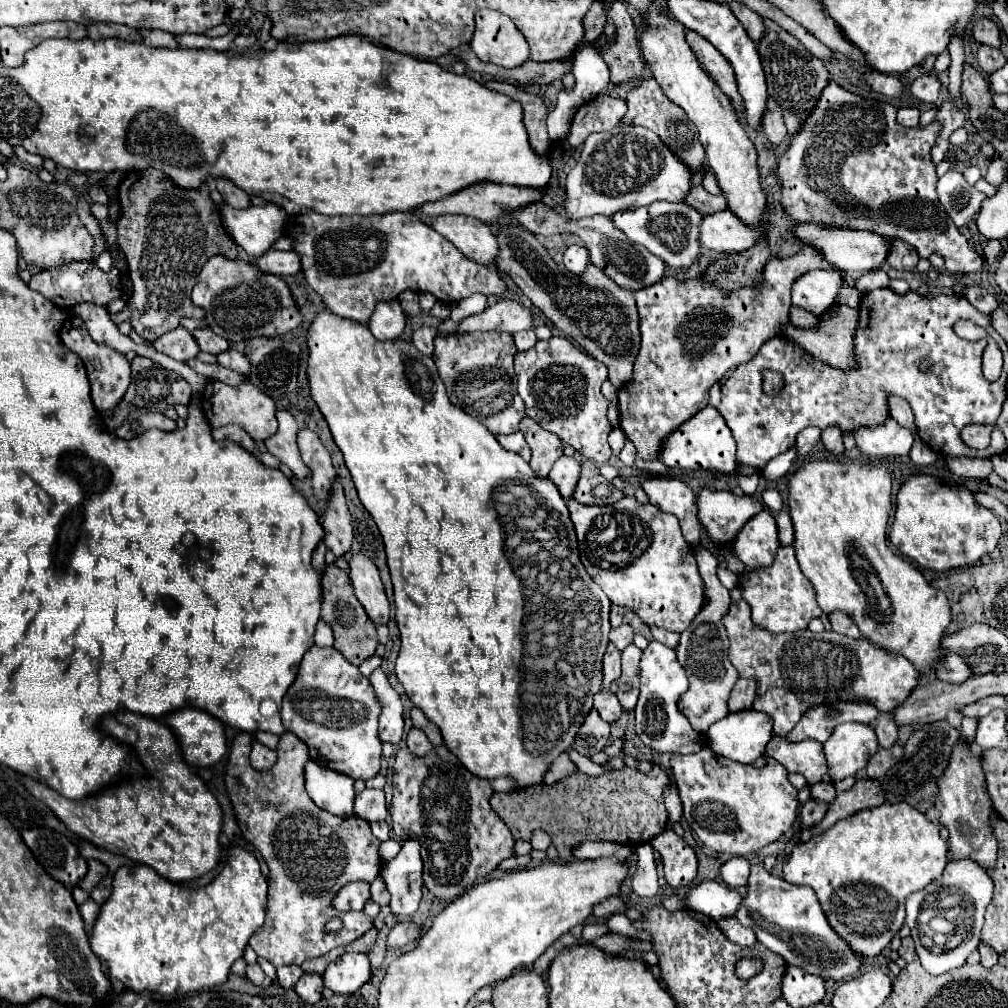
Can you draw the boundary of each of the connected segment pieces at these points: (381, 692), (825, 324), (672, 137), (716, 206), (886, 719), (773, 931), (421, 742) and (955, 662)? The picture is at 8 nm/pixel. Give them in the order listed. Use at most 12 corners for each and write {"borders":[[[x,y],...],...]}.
{"borders":[[[377,668],[369,676],[381,702],[379,738],[399,744],[403,702]],[[833,304],[813,328],[781,332],[813,358],[853,366],[857,310]],[[655,78],[627,94],[625,124],[641,124],[695,170],[705,152],[687,114]],[[693,186],[685,204],[701,214],[727,208],[721,194],[713,196],[703,186]],[[889,712],[873,722],[881,748],[897,742],[897,726]],[[751,866],[733,918],[787,964],[847,980],[861,958],[809,886]],[[411,728],[407,748],[415,756],[425,756],[433,744],[425,732]],[[947,652],[937,678],[959,684],[973,672],[959,654]]]}

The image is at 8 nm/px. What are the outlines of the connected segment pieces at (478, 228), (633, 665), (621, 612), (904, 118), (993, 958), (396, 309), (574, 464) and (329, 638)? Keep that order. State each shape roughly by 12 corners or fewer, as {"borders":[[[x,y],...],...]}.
{"borders":[[[465,214],[427,218],[467,258],[493,264],[497,240],[489,226]],[[623,650],[623,674],[611,686],[625,710],[637,704],[641,650]],[[611,606],[610,624],[621,626],[633,620],[633,610]],[[913,106],[901,108],[897,114],[904,127],[918,126],[920,114]],[[979,944],[981,966],[989,970],[997,964],[999,954],[993,948]],[[397,300],[379,302],[369,318],[377,340],[397,340],[405,314]],[[561,456],[549,478],[563,498],[575,490],[581,466],[575,458]],[[317,622],[315,644],[333,646],[333,630],[327,622]]]}

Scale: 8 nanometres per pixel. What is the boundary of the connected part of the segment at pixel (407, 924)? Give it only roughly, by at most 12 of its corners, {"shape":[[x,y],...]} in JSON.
{"shape":[[411,920],[399,922],[387,936],[387,946],[407,948],[421,936]]}

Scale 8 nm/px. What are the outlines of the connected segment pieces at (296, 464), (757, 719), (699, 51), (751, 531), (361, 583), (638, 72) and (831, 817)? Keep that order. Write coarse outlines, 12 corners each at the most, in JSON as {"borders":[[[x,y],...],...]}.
{"borders":[[[287,410],[277,412],[279,430],[265,440],[273,456],[305,480],[297,442],[299,426]],[[739,710],[707,730],[717,756],[751,764],[765,754],[773,720]],[[687,32],[699,64],[743,112],[733,68],[701,34]],[[769,510],[753,516],[733,542],[745,568],[769,566],[779,548]],[[351,554],[349,578],[373,624],[387,624],[389,600],[377,566]],[[611,4],[603,60],[611,82],[641,80],[645,60],[625,4]],[[859,778],[839,792],[825,818],[801,832],[809,840],[837,820],[885,802],[879,782]]]}

